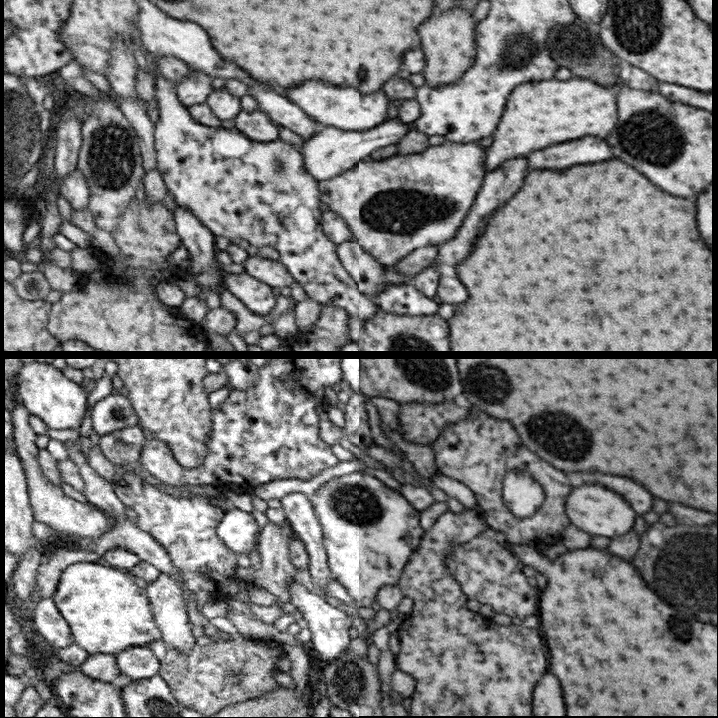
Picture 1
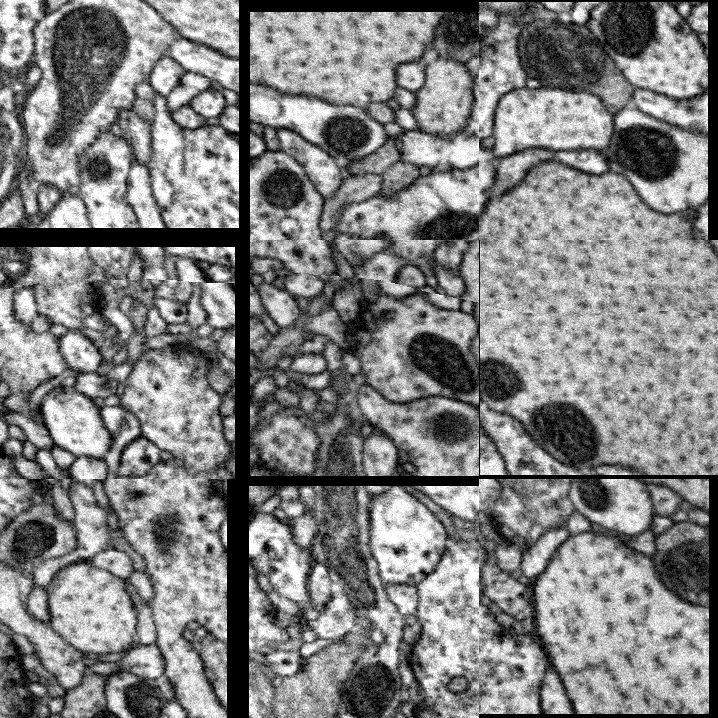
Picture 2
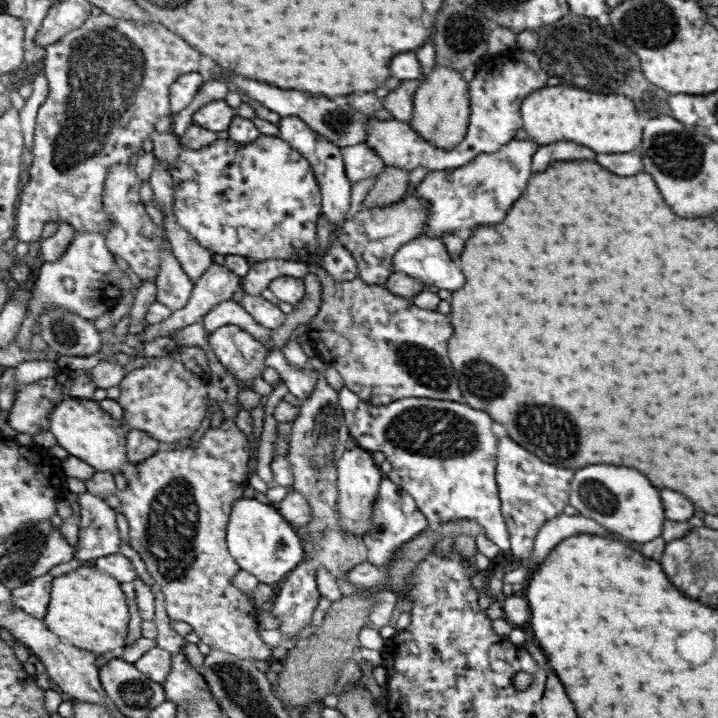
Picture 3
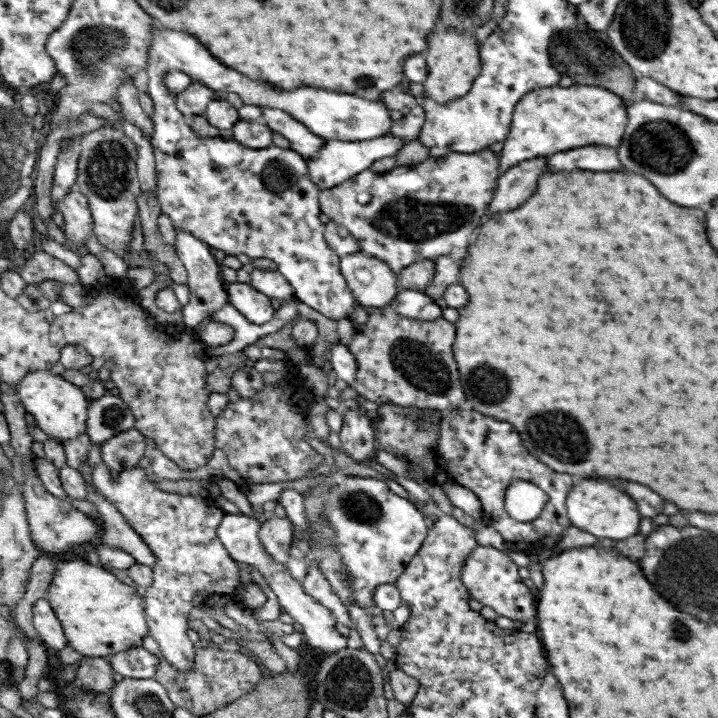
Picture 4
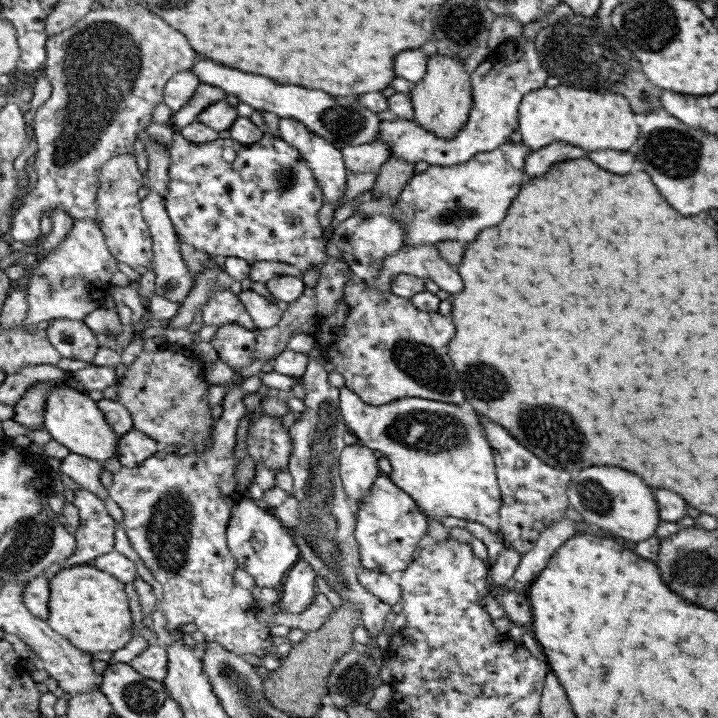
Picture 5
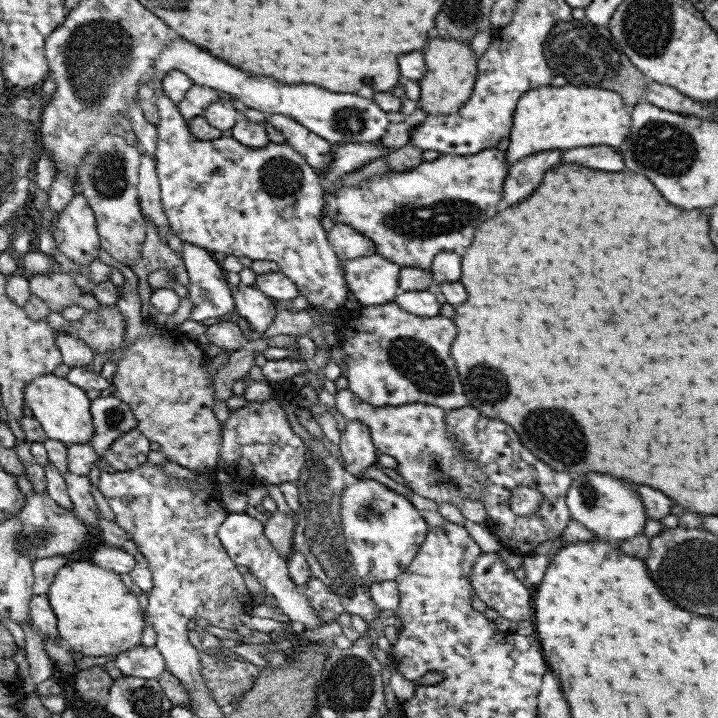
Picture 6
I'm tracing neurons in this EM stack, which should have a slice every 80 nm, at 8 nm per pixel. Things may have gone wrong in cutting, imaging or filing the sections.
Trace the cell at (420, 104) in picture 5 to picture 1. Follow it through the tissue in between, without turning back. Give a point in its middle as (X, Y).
(450, 41)

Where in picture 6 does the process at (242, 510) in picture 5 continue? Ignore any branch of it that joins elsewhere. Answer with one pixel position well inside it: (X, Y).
(244, 539)

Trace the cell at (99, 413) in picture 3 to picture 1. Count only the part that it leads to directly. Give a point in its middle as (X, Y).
(60, 403)

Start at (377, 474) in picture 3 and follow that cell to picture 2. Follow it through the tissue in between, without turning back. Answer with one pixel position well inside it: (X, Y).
(381, 462)

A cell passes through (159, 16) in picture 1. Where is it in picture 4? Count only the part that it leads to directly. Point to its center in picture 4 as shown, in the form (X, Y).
(262, 203)

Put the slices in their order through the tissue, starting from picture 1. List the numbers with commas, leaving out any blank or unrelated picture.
1, 4, 6, 2, 5, 3

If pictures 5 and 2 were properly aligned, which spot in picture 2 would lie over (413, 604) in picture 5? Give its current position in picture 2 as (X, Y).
(433, 612)

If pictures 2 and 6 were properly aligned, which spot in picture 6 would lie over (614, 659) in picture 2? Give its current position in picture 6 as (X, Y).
(613, 663)

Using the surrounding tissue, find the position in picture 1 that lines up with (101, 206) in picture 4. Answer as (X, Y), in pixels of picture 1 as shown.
(104, 197)

